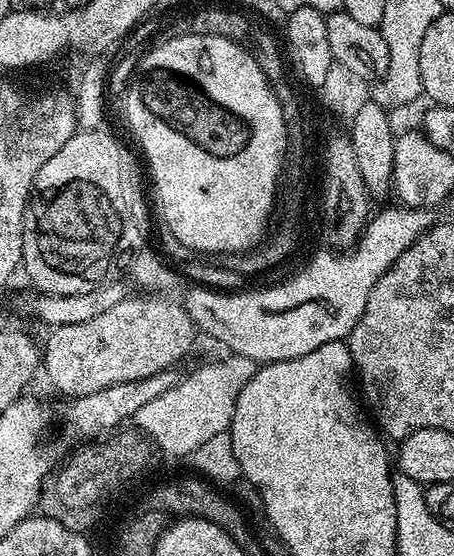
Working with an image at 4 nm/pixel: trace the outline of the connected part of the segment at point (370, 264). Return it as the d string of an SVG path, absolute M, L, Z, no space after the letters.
M402 204L387 206L376 213L363 229L358 242L346 252L323 248L296 274L288 276L276 286L260 290L236 289L224 292L202 284L191 284L181 294L196 331L216 338L232 354L247 356L258 364L293 360L321 348L321 344L344 341L361 320L373 284L381 280L397 256L405 252L426 230L435 225L437 218L430 210L412 210Z

